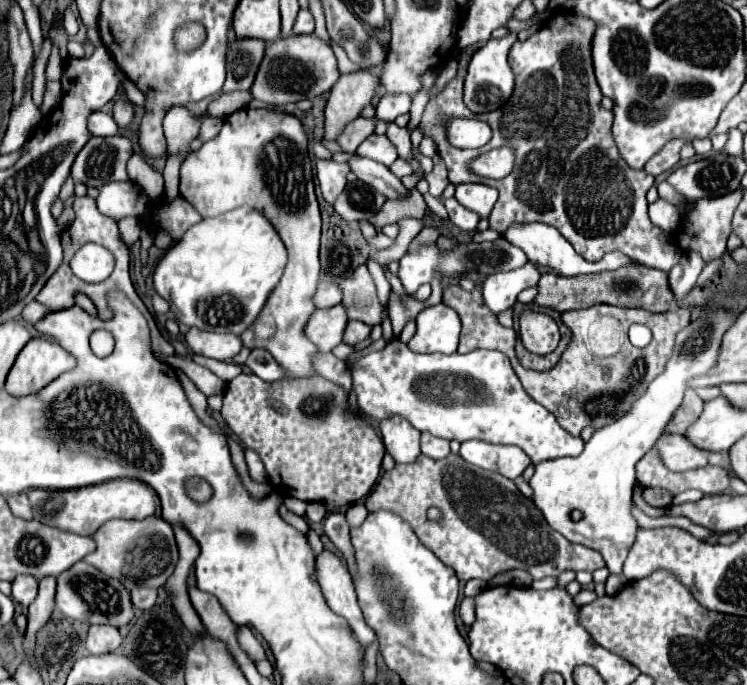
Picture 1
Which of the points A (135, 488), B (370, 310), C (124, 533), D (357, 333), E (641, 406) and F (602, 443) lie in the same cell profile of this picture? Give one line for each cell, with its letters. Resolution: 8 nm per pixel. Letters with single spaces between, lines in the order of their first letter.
A
B
C
D
E F

